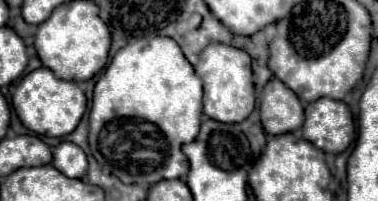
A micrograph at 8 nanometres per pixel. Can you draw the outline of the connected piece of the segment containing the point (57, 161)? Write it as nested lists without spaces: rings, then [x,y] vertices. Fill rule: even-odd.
[[[60,142],[54,148],[52,166],[56,166],[56,170],[66,174],[68,178],[82,178],[86,174],[88,160],[80,146],[76,146],[72,142]]]

